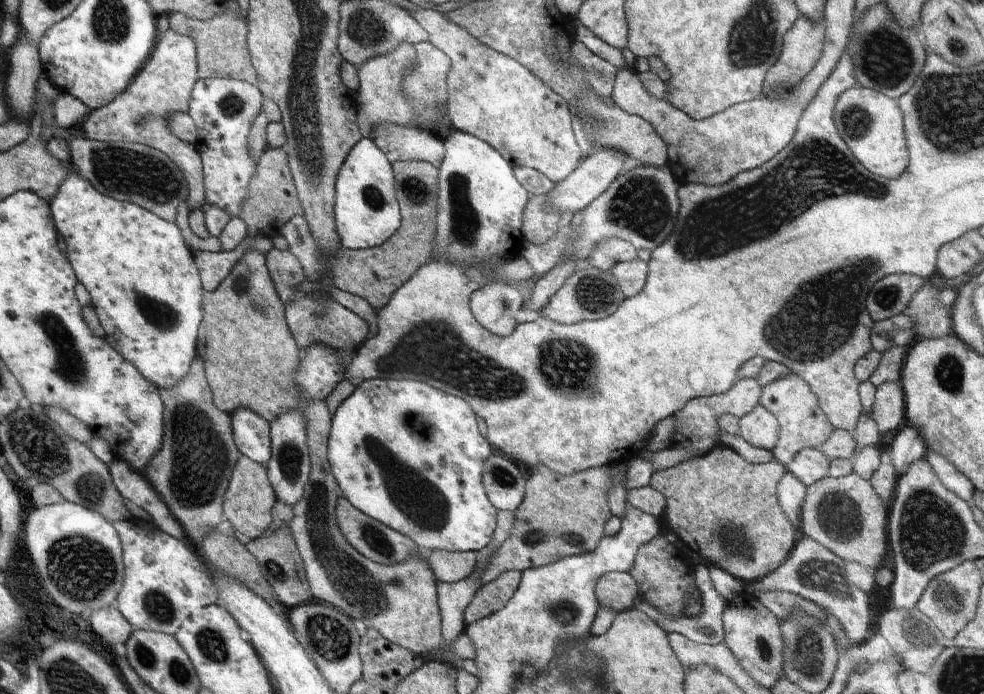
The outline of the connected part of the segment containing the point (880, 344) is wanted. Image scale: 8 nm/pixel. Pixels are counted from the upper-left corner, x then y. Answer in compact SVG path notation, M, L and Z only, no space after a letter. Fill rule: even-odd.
M905 313L888 320L874 322L870 332L871 349L884 353L893 347L908 347L913 344L914 322Z

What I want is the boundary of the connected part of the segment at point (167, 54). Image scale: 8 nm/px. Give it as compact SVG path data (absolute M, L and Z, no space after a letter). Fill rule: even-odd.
M169 27L157 38L149 60L125 92L116 96L109 104L91 109L75 126L76 132L90 141L139 143L166 154L184 172L184 178L189 185L186 204L190 210L187 213L207 206L203 165L200 152L191 143L183 142L170 132L168 118L176 113L189 114L191 93L198 80L194 40L186 34L178 34L174 28Z

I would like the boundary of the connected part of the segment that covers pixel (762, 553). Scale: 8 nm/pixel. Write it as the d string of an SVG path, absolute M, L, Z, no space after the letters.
M719 445L700 457L690 458L667 470L656 470L651 475L650 485L666 498L666 508L661 519L666 533L672 530L690 550L699 553L704 560L728 572L746 584L753 584L769 576L790 555L800 534L790 528L784 512L778 504L777 485L786 473L785 467L775 460L763 464L747 462L732 448Z

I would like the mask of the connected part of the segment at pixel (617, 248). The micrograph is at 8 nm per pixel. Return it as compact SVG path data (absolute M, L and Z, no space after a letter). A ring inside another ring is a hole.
M608 238L604 242L598 242L594 248L592 248L592 254L590 254L590 260L588 264L598 268L602 271L611 272L612 268L620 262L630 262L630 260L636 260L637 249L626 242L626 240L620 240L620 238Z

